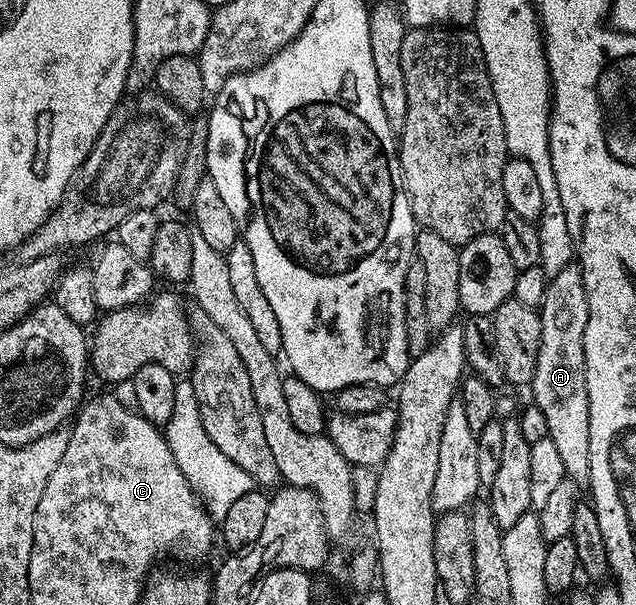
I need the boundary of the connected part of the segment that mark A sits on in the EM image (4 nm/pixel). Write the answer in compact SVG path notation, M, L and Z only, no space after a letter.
M568 263L564 266L564 270L560 270L560 274L549 277L540 315L542 318L540 354L536 360L532 404L540 410L540 414L544 414L544 422L548 422L548 437L556 444L567 477L582 486L589 481L592 470L592 438L588 426L588 382L584 358L584 326L588 326L588 294L584 290L584 274L577 263Z

